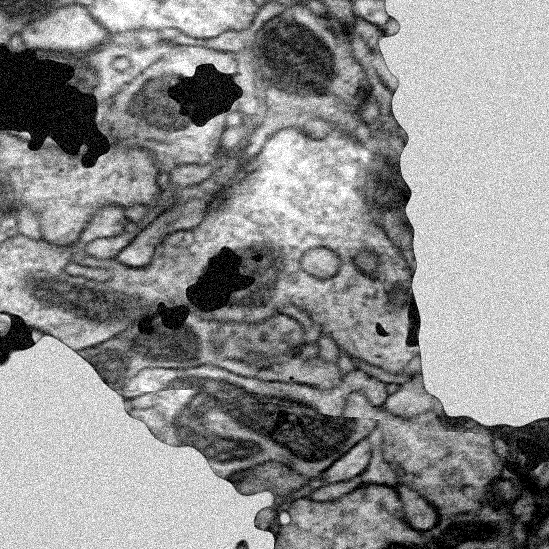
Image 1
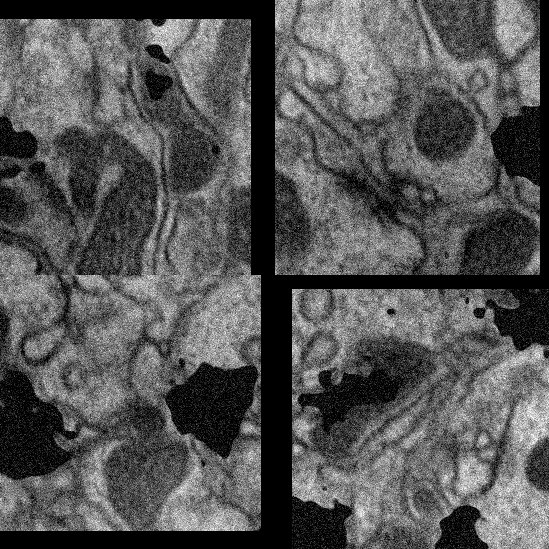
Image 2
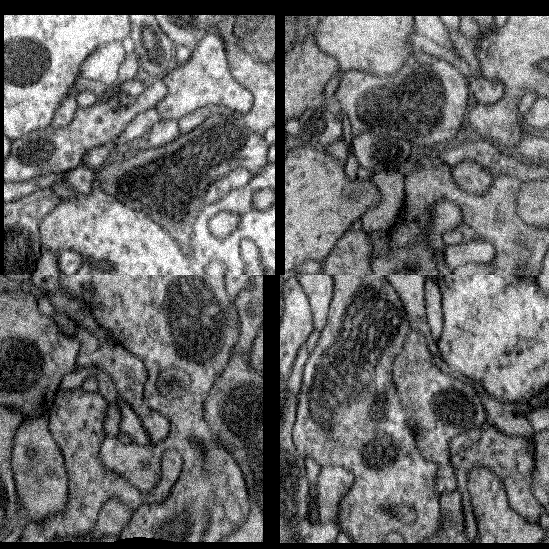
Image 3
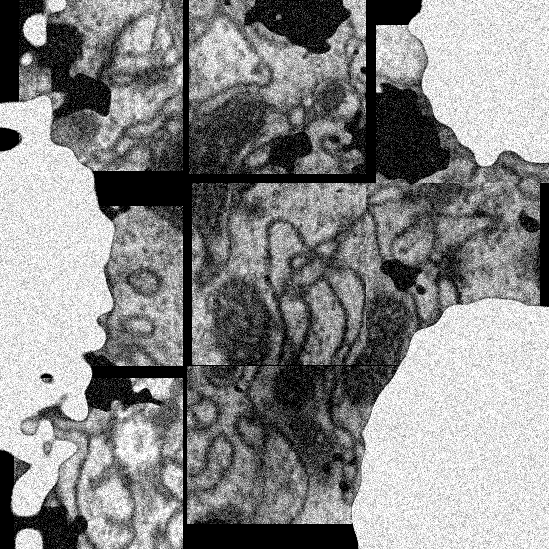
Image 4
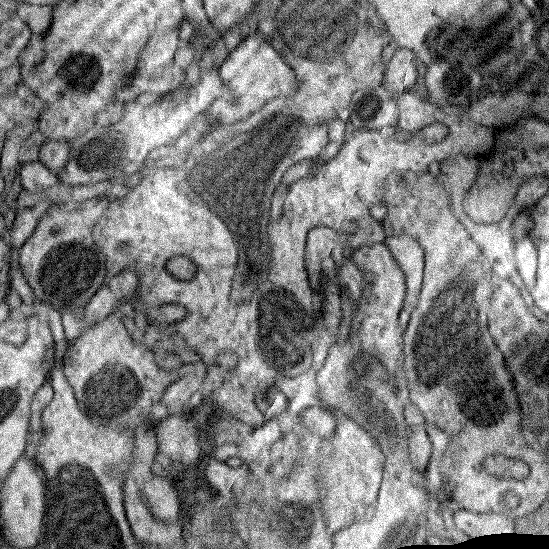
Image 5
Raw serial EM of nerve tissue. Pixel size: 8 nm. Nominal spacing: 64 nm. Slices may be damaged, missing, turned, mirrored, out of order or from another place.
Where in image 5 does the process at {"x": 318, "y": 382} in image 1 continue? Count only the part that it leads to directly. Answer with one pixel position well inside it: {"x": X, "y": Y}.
{"x": 408, "y": 257}

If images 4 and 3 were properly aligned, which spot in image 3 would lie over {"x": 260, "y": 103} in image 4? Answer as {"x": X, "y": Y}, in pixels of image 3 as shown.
{"x": 238, "y": 126}

